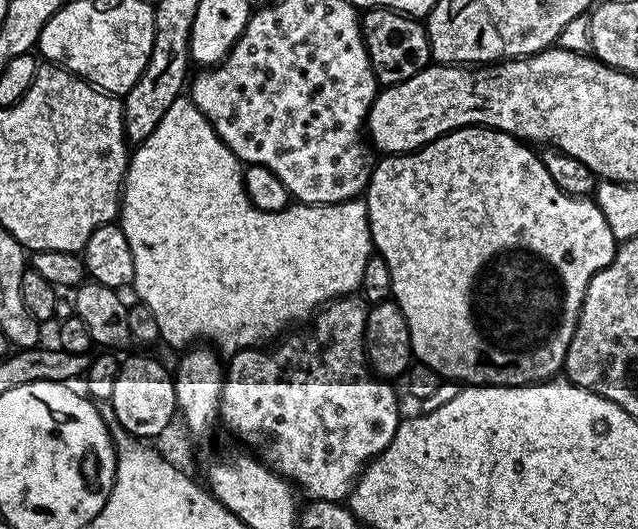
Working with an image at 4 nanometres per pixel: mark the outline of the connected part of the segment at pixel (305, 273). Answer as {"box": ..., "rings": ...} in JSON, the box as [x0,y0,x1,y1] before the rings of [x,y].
{"box":[117,97,369,357],"rings":[[[181,97],[169,105],[169,113],[161,117],[161,125],[149,133],[146,141],[134,148],[127,165],[127,175],[123,178],[123,190],[117,220],[125,233],[125,241],[129,241],[129,249],[133,249],[133,291],[136,291],[138,302],[147,306],[157,321],[159,339],[171,347],[183,349],[192,341],[208,339],[220,347],[224,356],[230,357],[236,351],[246,347],[260,346],[259,339],[271,339],[282,336],[298,319],[312,318],[313,313],[327,306],[335,299],[351,297],[361,288],[361,273],[365,273],[365,261],[369,254],[369,228],[367,226],[366,198],[350,199],[344,203],[300,203],[287,206],[283,211],[262,211],[253,206],[247,196],[243,184],[244,164],[227,148],[225,141],[213,129],[213,125],[197,109],[190,98]]]}

